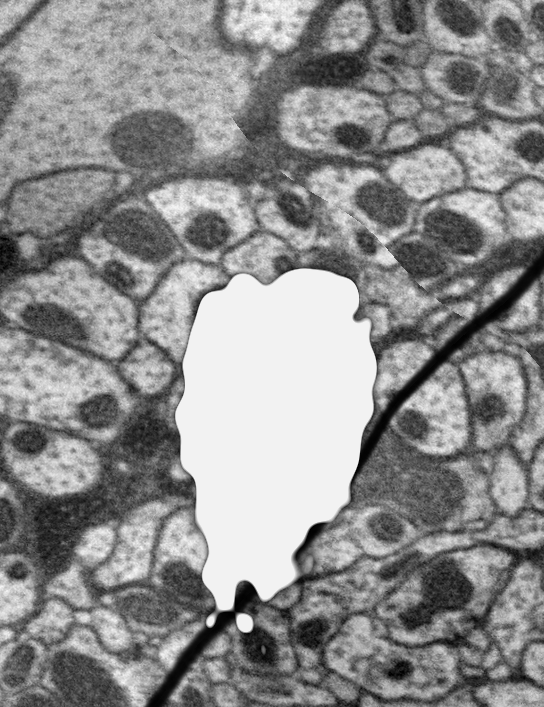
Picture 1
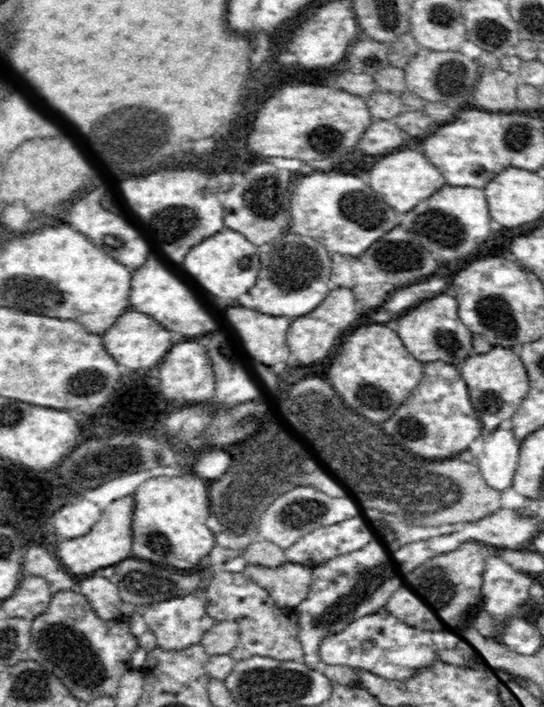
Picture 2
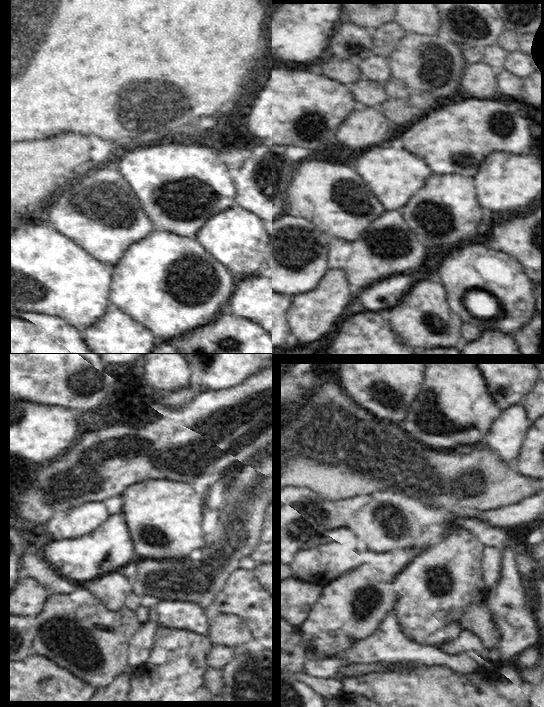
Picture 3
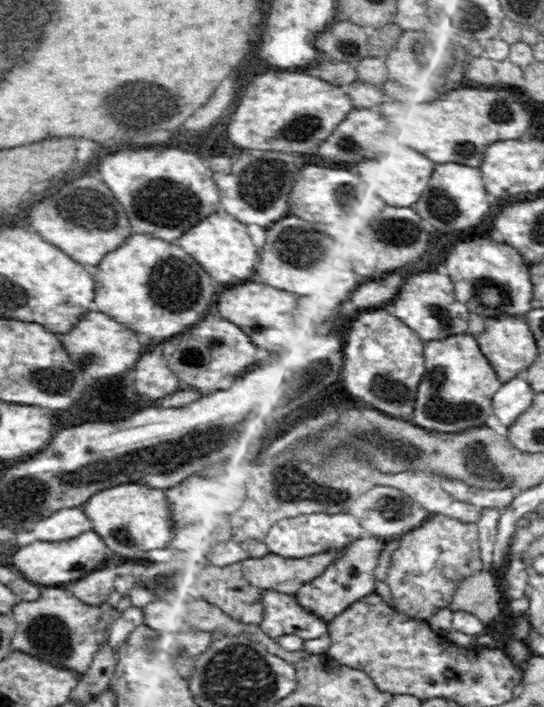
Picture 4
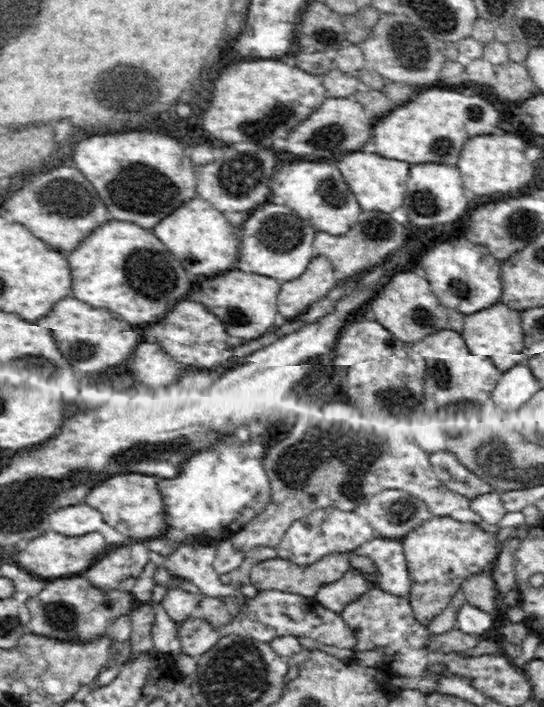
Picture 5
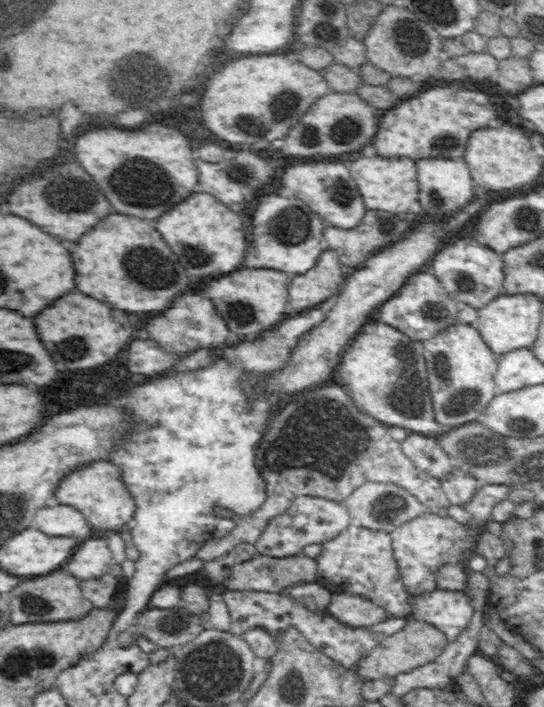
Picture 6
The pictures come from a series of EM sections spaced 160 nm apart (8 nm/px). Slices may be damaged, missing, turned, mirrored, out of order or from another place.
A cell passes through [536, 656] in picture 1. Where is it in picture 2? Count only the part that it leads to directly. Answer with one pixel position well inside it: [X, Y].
[522, 637]

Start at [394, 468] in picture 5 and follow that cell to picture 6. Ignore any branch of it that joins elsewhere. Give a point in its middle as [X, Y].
[321, 445]

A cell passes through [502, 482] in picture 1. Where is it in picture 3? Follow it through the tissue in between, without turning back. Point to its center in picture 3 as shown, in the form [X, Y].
[506, 437]

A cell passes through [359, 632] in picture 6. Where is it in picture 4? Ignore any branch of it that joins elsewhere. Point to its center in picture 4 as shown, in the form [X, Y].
[283, 617]

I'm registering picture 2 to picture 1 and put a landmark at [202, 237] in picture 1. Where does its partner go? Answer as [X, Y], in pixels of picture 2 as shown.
[174, 242]

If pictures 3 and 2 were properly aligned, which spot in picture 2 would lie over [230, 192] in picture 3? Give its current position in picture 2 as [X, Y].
[211, 210]

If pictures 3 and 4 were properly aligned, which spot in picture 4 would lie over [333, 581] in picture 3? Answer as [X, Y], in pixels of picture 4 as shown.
[321, 561]

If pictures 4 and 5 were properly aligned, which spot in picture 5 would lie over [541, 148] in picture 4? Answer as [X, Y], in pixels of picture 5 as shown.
[525, 152]

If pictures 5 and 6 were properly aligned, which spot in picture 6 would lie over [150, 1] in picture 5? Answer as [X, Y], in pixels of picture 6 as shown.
[164, 2]

